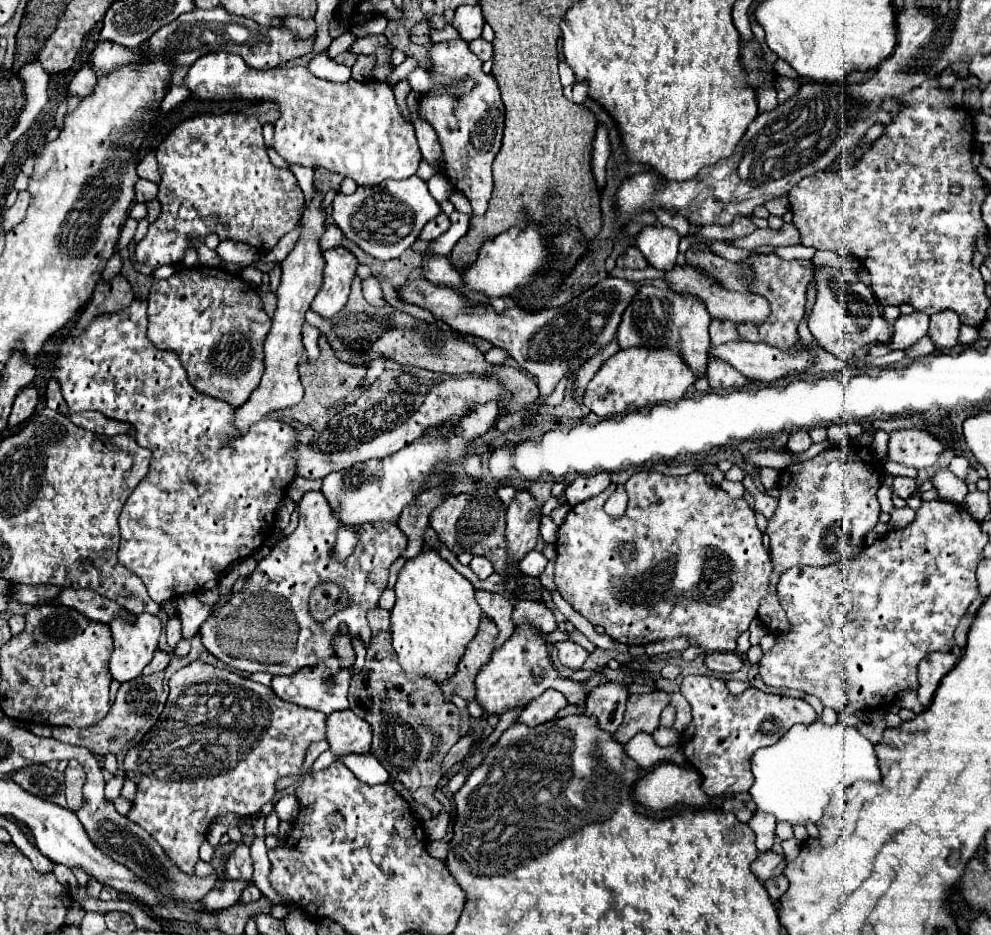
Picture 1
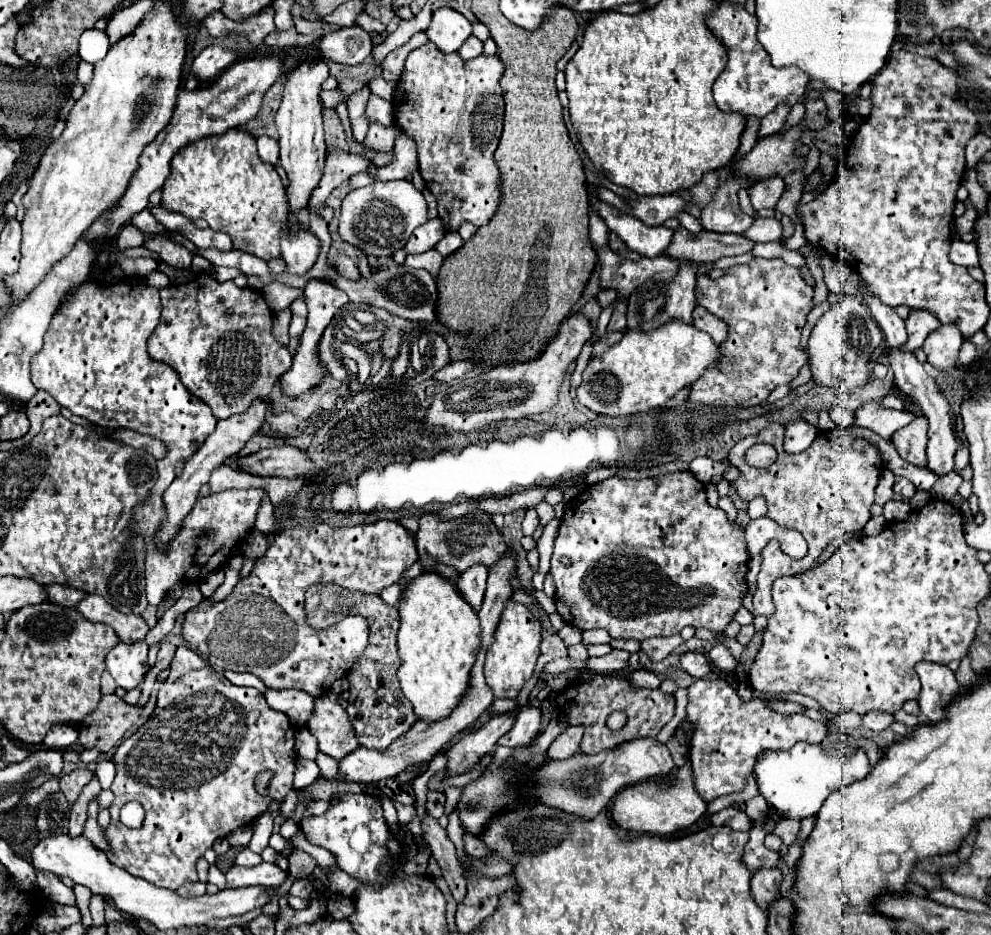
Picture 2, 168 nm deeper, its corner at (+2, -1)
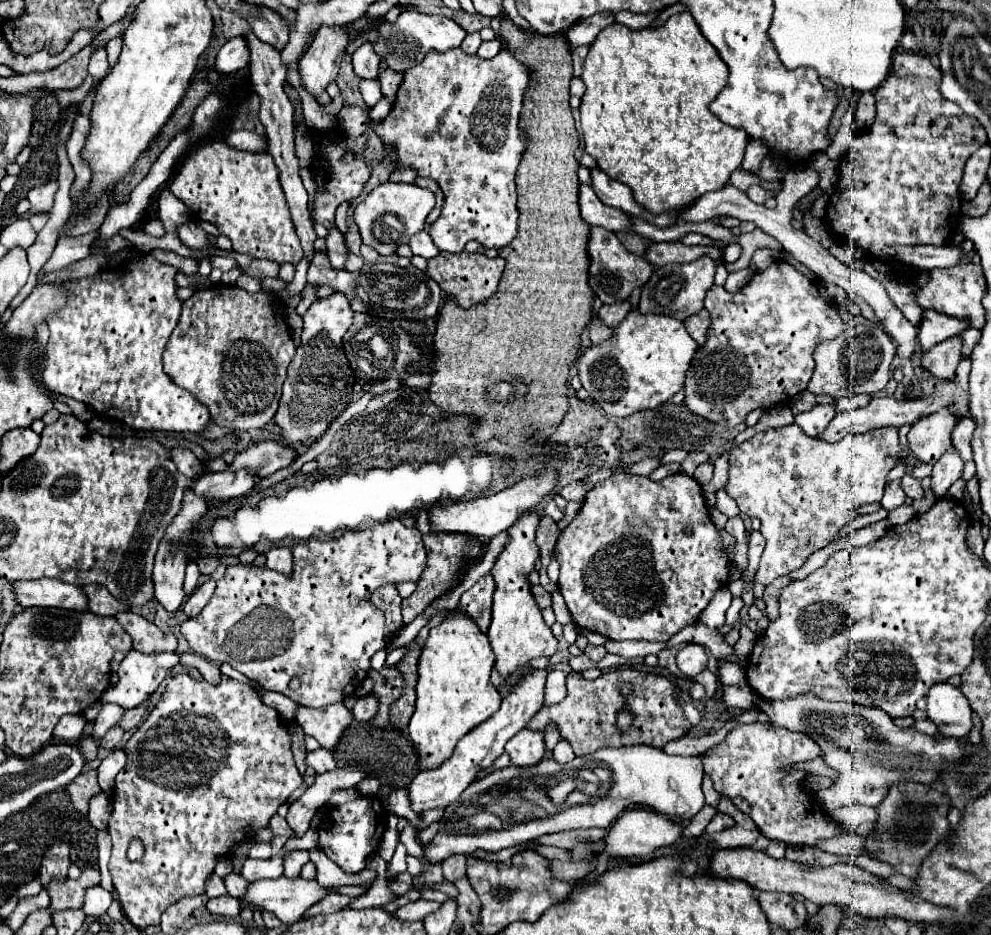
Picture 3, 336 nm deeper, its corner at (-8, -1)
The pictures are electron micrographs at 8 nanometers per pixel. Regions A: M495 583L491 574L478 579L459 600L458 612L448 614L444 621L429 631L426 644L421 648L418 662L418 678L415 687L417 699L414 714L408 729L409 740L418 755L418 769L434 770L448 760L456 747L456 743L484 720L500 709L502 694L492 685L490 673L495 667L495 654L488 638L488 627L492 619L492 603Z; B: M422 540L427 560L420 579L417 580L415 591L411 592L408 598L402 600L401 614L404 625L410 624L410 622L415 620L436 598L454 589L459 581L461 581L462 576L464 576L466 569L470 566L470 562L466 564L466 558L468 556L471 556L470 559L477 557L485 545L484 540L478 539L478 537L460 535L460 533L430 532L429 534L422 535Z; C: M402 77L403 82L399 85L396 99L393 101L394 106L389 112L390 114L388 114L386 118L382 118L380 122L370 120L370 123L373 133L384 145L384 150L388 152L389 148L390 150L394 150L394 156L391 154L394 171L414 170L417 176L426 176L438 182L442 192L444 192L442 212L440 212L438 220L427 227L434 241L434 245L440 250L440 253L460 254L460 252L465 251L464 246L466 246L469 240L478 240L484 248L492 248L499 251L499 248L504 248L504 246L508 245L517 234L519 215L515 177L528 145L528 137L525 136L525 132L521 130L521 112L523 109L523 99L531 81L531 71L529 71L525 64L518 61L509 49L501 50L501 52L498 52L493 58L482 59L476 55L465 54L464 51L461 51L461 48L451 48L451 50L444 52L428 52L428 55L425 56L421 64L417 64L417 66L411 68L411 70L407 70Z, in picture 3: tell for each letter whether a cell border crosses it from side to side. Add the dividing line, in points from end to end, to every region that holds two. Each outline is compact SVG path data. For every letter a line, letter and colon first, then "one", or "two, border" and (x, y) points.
A: two, border (458, 612), (462, 611), (468, 615), (475, 622), (476, 626), (486, 634)
B: one
C: one

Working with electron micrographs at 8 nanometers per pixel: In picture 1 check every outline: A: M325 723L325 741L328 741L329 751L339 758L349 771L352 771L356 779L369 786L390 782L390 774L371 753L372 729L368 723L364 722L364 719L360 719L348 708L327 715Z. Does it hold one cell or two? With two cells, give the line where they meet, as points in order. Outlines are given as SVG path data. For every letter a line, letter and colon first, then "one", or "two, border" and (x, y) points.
A: two, border (370, 752), (343, 754), (339, 758)

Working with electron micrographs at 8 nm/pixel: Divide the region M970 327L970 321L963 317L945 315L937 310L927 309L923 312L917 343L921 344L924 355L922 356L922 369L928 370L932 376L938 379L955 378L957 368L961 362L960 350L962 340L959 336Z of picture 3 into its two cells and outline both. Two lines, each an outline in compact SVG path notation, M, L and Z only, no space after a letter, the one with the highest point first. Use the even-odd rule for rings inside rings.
M927 309L923 312L917 343L921 344L921 349L926 352L935 344L941 344L953 336L959 336L969 327L970 321L963 317L954 317Z
M953 336L944 343L935 344L933 348L923 352L922 369L928 370L932 376L938 379L955 378L957 368L961 362L960 350L962 340L960 336Z

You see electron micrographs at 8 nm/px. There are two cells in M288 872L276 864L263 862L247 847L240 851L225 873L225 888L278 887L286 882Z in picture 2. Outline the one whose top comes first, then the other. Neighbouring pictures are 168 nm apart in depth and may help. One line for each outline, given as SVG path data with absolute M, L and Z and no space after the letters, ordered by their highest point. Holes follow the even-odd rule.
M246 847L236 855L233 865L253 868L254 866L262 864L262 862L263 860L259 854L255 854Z
M266 862L253 868L232 865L225 873L225 888L278 887L286 882L288 874L276 864Z

